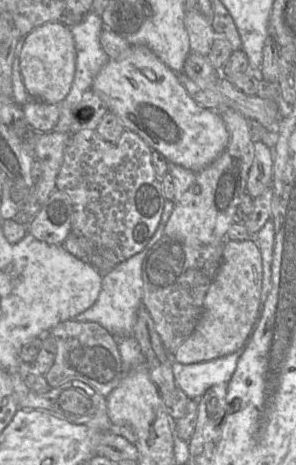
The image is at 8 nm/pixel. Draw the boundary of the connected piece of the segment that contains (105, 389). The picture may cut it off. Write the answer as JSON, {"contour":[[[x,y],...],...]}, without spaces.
{"contour":[[[66,320],[54,326],[49,334],[56,343],[54,362],[44,375],[51,388],[65,380],[76,379],[89,384],[102,396],[107,397],[119,384],[124,374],[117,338],[101,325],[91,321]]]}

